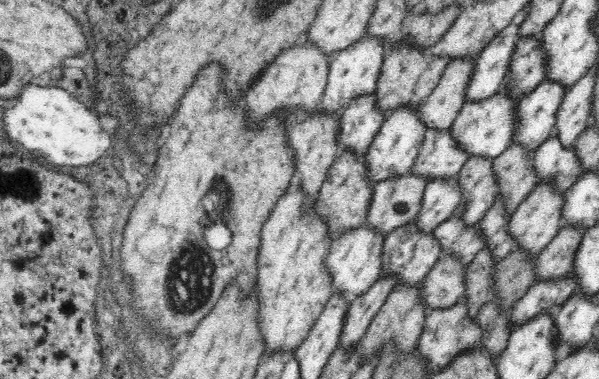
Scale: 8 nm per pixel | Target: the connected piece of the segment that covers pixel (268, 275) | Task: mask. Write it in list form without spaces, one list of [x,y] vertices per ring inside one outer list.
[[[295,176],[291,186],[277,198],[263,226],[257,288],[261,310],[259,326],[267,352],[279,348],[297,352],[335,292],[333,276],[325,264],[333,242],[333,230],[317,208],[319,196],[309,196],[303,190],[301,180]]]

